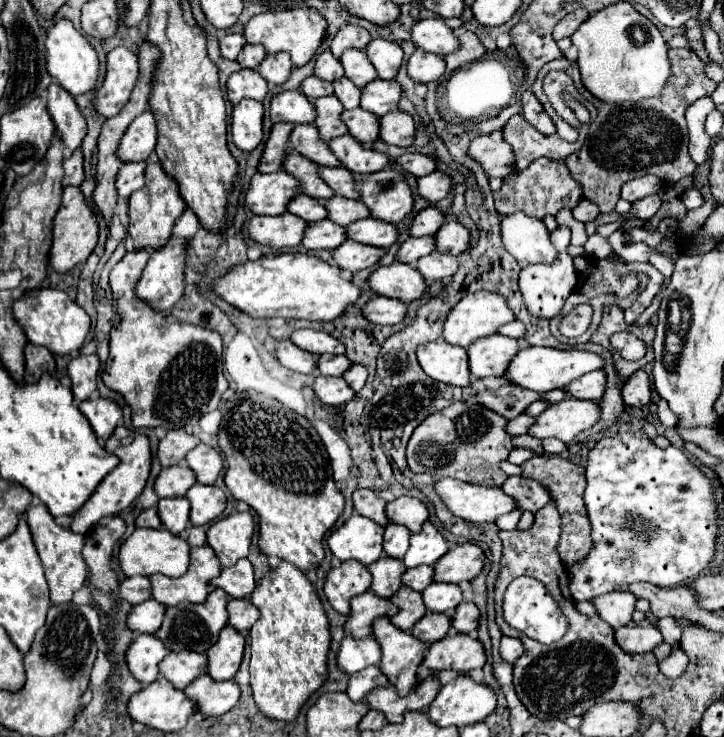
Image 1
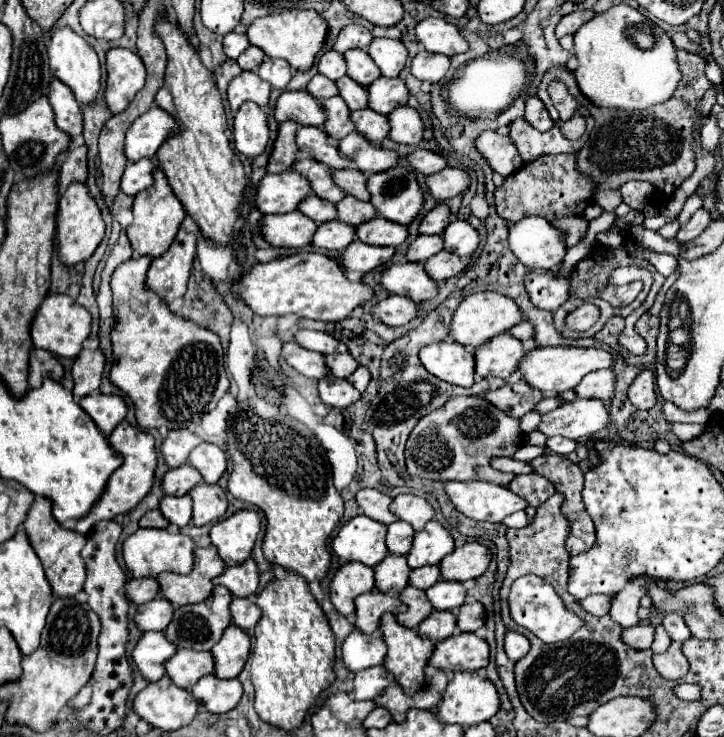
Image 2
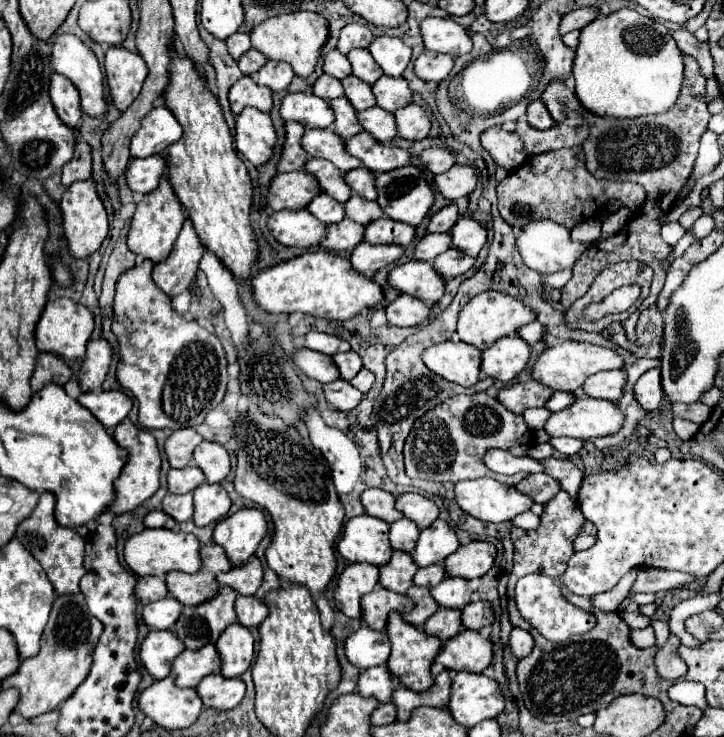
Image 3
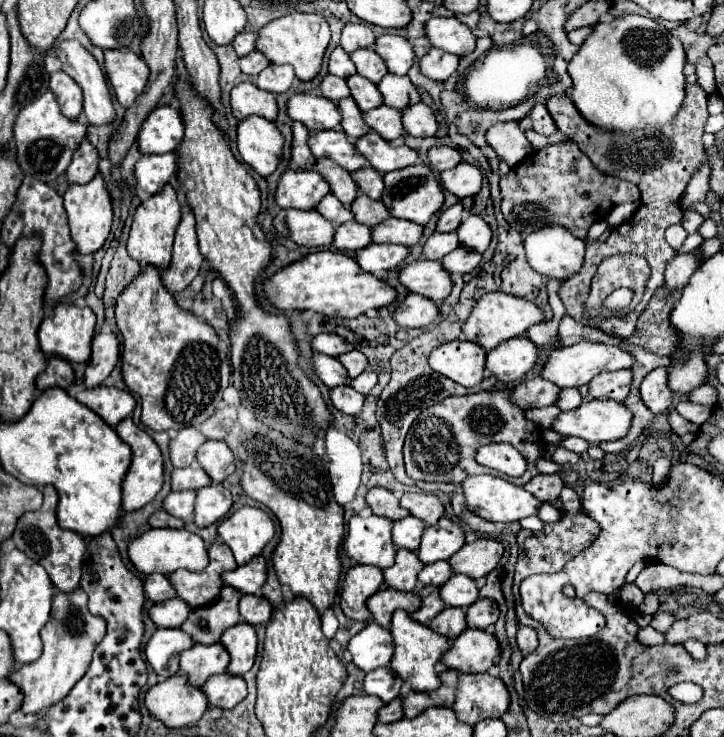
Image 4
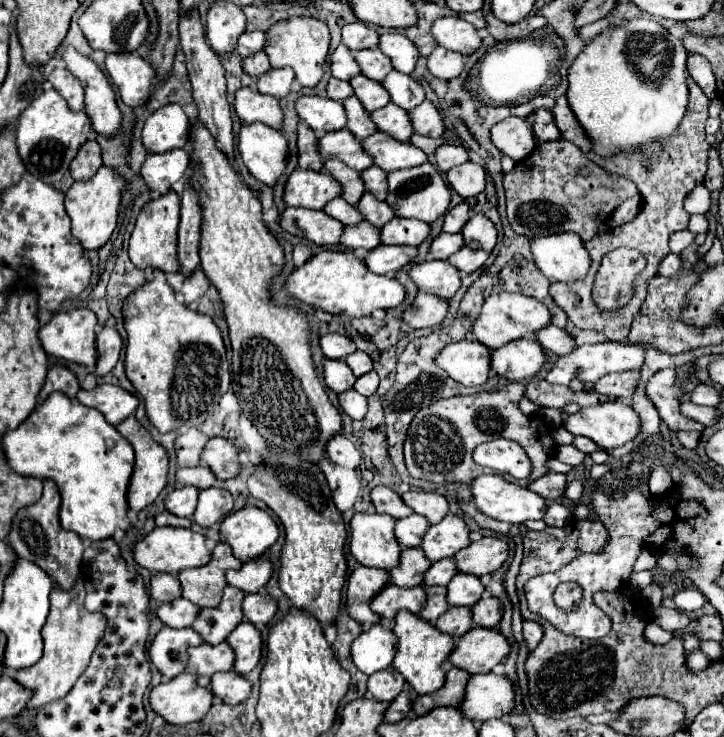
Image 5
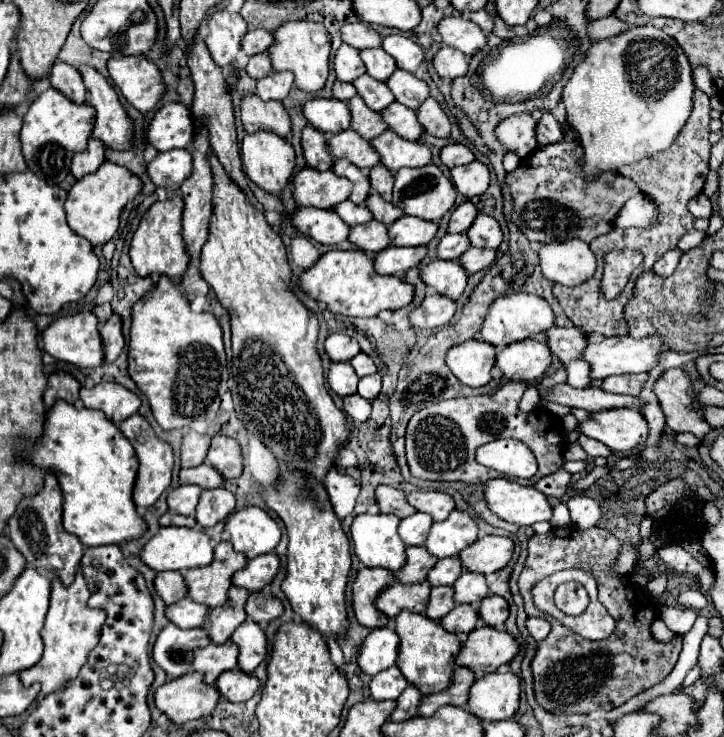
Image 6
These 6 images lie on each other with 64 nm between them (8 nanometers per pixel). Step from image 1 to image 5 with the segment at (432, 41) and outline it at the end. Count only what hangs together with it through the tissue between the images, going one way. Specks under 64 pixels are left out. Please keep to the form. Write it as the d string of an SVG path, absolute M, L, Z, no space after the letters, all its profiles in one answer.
M448 16L448 18L438 18L432 22L432 36L438 46L460 52L462 56L468 56L476 52L482 44L476 28L462 20L460 16Z

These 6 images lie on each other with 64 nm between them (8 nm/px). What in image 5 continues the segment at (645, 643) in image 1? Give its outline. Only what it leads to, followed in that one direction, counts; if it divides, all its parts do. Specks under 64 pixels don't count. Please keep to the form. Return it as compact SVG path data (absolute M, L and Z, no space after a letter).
M648 622L646 628L644 628L644 638L648 642L652 642L652 644L666 644L666 642L672 640L672 634L666 632L666 630L662 630L658 624Z

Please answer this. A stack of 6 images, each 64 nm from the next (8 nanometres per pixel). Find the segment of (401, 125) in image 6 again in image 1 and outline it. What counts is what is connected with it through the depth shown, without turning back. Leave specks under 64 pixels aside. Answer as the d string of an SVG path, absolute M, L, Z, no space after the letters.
M362 108L344 110L342 120L348 128L348 134L352 134L352 138L356 138L360 144L370 146L374 140L378 140L378 116L372 116L372 112L366 112Z

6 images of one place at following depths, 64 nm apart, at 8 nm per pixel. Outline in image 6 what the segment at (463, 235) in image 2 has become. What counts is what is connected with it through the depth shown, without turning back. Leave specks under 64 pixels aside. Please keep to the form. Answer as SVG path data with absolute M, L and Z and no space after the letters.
M478 214L474 224L468 228L470 246L474 248L498 248L502 242L502 232L498 222L488 214Z

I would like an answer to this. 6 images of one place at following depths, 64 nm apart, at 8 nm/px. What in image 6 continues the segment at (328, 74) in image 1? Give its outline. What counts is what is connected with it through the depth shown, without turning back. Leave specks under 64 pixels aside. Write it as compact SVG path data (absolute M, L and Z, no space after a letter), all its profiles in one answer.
M342 44L334 56L334 70L336 70L336 78L342 82L352 82L354 78L362 76L366 72L364 62L358 56L358 50Z

